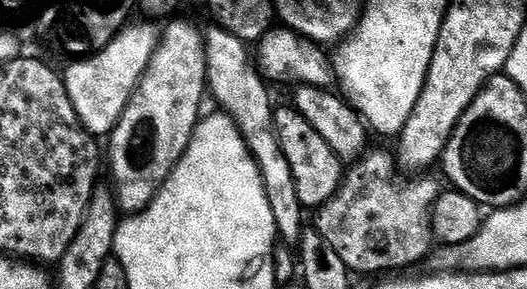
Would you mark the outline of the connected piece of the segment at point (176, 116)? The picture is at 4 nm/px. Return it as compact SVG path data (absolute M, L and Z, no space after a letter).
M173 20L166 29L161 29L158 49L152 54L118 125L108 136L109 183L117 207L126 214L142 212L152 198L156 198L162 184L188 150L194 128L204 112L202 99L208 96L203 37L188 21Z

